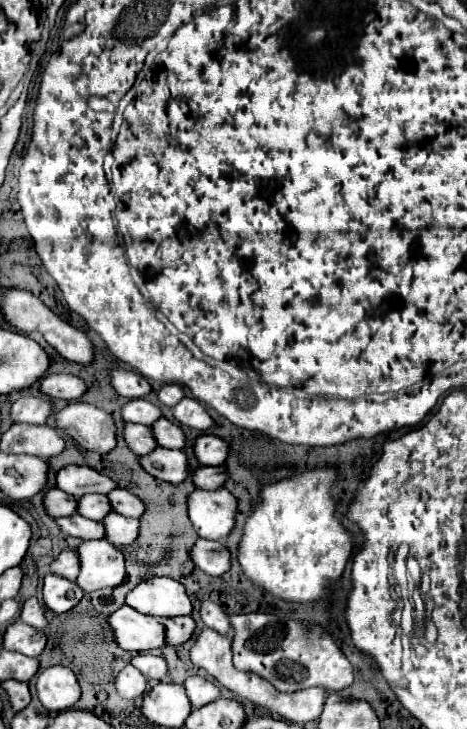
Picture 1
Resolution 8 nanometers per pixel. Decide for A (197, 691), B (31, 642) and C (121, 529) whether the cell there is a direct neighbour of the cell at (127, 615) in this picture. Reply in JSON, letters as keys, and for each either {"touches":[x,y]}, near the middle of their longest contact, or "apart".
{"A":"apart","B":"apart","C":"apart"}

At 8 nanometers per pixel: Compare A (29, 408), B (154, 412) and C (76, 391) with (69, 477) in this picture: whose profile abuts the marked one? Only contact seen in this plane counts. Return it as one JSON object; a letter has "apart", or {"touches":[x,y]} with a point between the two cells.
{"A":"apart","B":"apart","C":"apart"}

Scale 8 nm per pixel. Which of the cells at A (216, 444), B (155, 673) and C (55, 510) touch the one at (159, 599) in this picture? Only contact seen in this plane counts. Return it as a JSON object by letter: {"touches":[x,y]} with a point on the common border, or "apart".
{"A":"apart","B":"apart","C":"apart"}

